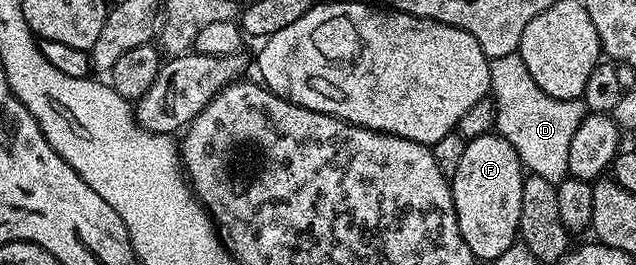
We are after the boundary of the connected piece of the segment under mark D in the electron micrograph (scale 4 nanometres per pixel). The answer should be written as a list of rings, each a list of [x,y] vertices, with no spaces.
[[[517,52],[490,59],[490,94],[496,108],[494,130],[512,148],[516,148],[529,173],[552,183],[563,182],[569,175],[568,147],[576,128],[586,119],[586,103],[581,98],[556,100],[532,80],[528,67]]]

